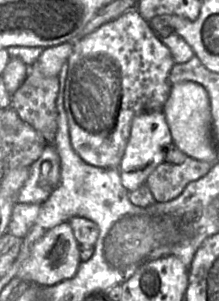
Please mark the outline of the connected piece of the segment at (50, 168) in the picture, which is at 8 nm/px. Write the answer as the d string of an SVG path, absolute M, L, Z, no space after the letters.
M46 144L41 156L29 167L29 178L18 193L18 201L41 205L60 183L60 158L53 145Z

